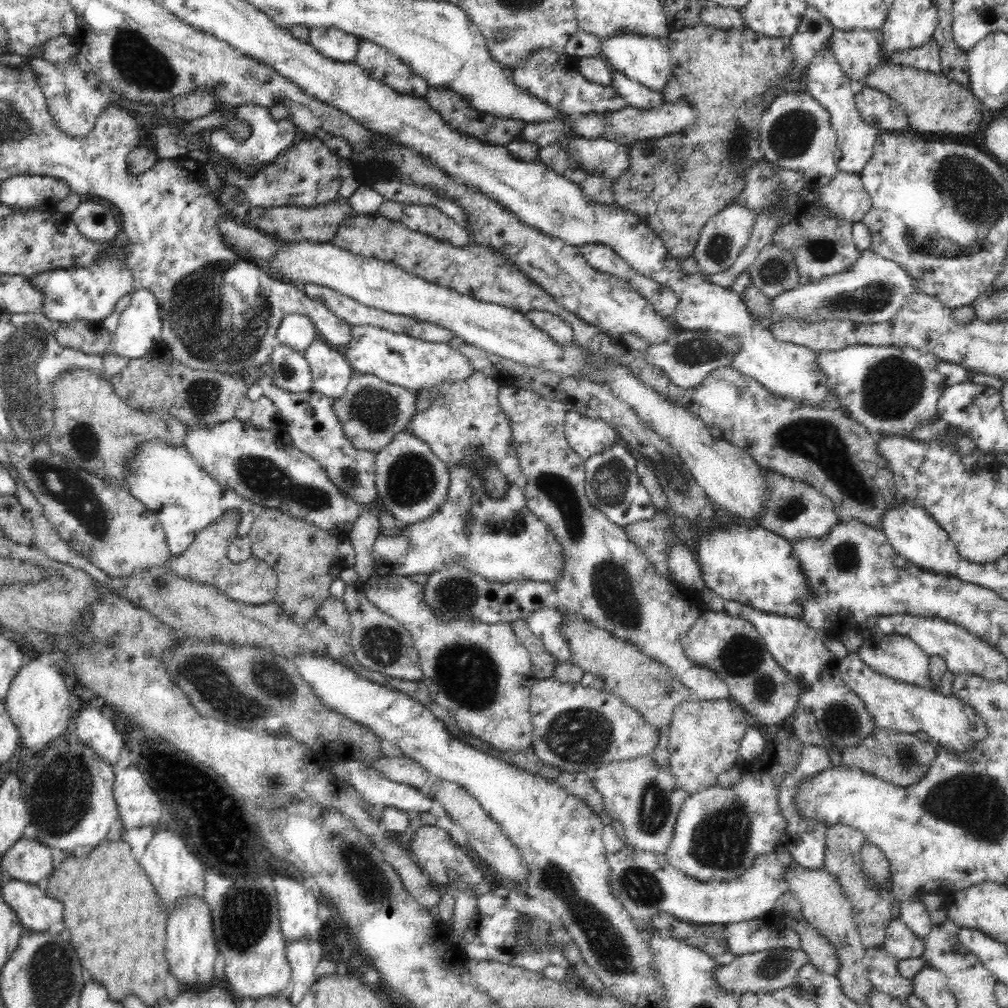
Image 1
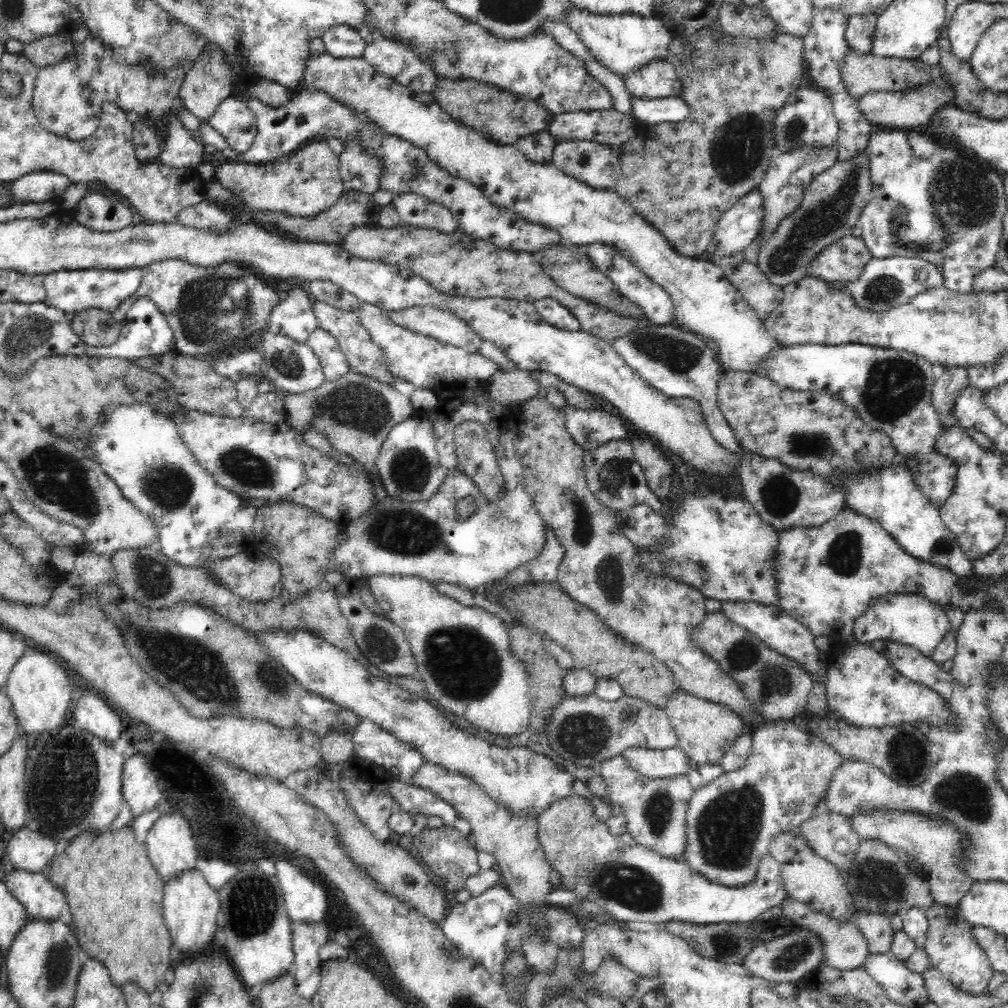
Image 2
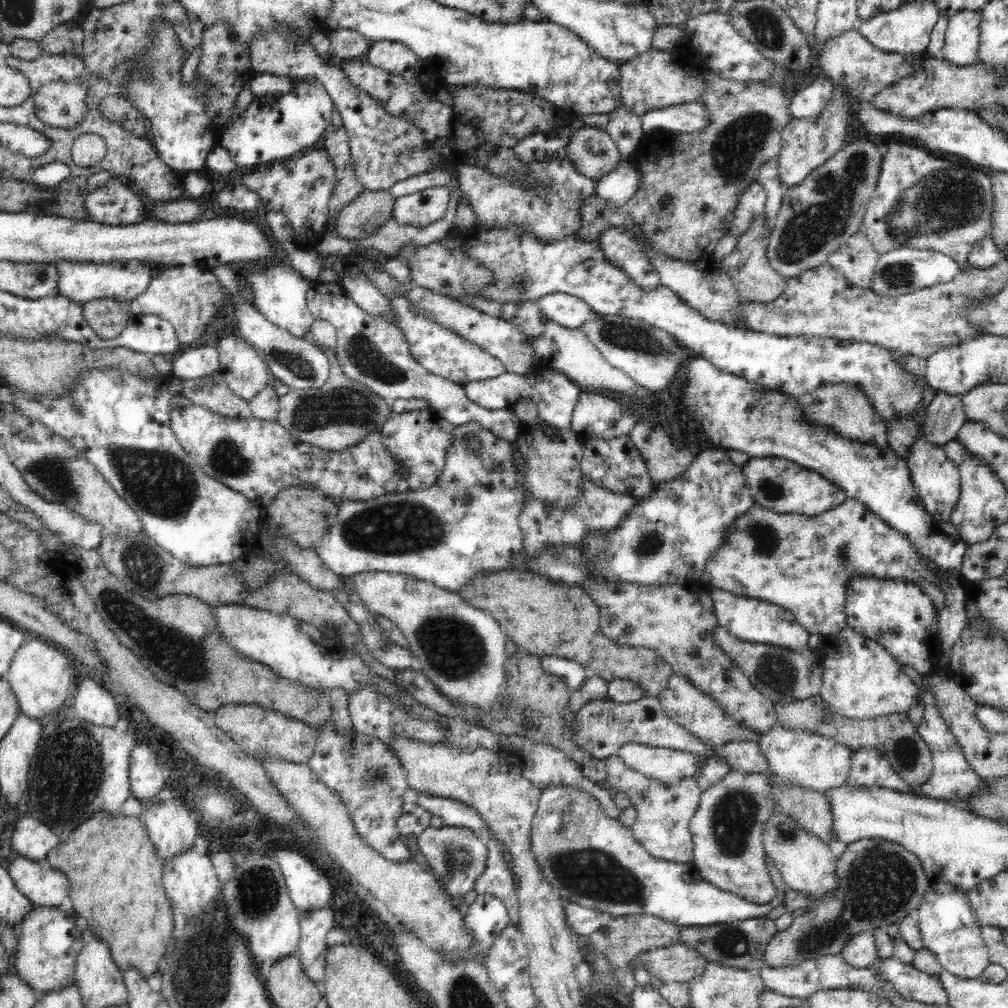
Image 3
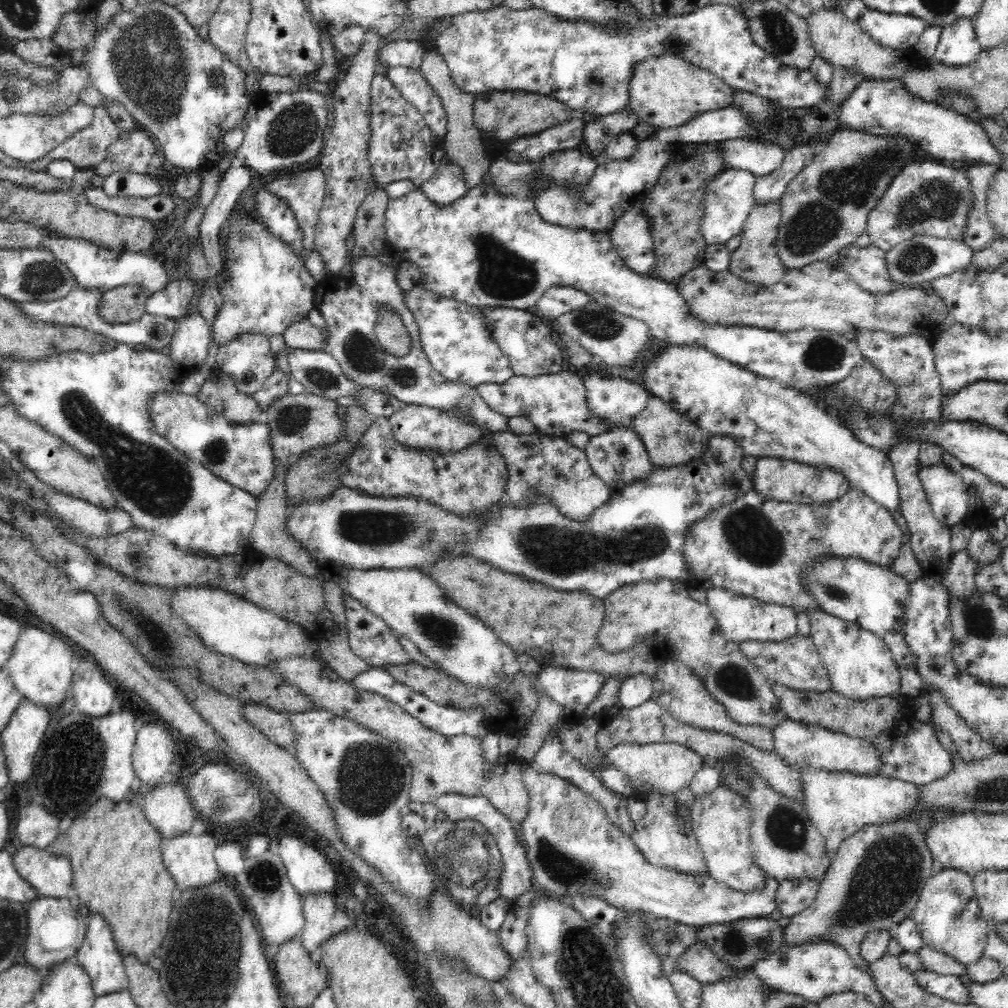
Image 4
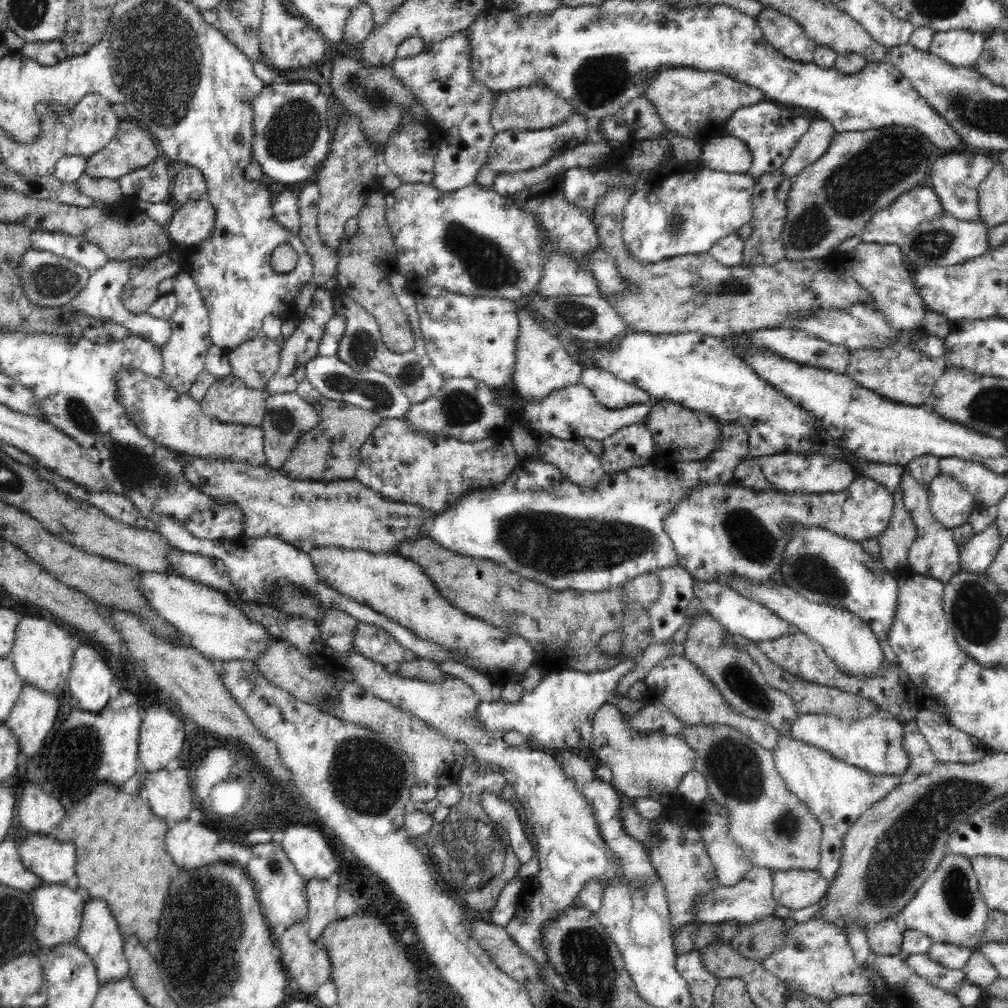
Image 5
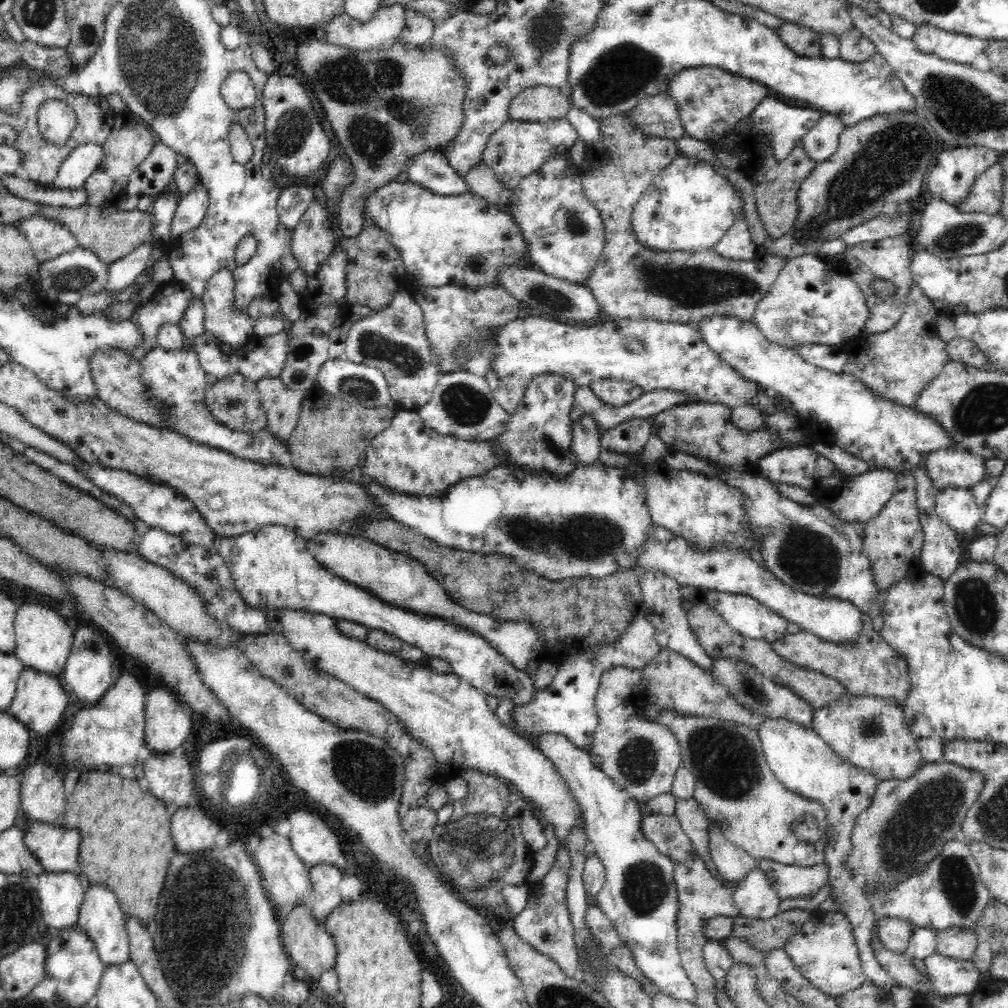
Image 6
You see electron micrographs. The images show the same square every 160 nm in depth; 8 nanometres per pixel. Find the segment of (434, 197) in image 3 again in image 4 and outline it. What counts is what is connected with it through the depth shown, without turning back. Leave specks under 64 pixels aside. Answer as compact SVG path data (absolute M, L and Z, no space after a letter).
M446 156L434 176L418 188L422 191L422 196L438 207L448 207L466 193L462 169Z

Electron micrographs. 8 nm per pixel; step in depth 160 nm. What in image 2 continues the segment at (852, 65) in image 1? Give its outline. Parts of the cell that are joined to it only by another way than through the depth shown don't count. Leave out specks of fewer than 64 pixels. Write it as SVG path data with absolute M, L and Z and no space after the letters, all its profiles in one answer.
M854 15L846 22L845 42L848 50L858 55L870 55L874 48L876 15Z

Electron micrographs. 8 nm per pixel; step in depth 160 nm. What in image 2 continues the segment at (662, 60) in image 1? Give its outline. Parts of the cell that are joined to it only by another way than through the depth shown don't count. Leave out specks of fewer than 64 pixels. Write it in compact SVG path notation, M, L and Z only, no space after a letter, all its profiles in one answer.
M572 6L567 16L567 24L602 66L622 77L650 63L666 59L669 43L673 40L665 24L654 16L592 15L588 11L580 11Z

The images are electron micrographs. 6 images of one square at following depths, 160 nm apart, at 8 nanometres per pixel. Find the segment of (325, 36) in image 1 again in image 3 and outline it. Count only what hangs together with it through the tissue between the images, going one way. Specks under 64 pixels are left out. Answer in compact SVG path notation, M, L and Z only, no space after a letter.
M351 29L326 31L331 43L331 53L337 60L361 58L369 49L371 41Z

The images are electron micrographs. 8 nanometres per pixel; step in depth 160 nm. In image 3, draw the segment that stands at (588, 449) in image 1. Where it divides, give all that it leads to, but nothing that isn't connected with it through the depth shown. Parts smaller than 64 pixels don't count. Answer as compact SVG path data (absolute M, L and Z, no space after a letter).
M582 392L573 408L570 429L581 441L612 440L629 436L638 421L618 399Z

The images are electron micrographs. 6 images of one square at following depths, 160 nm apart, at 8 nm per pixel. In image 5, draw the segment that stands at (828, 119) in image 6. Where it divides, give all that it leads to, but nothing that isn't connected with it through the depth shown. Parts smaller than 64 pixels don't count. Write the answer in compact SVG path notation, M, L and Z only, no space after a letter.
M826 119L812 121L806 134L800 138L799 143L779 169L784 179L794 182L803 168L810 166L814 160L822 156L823 152L826 152L835 133L832 124Z

